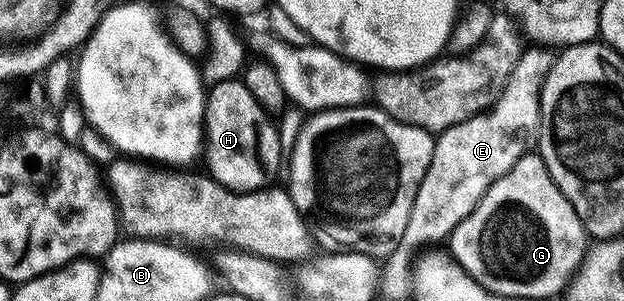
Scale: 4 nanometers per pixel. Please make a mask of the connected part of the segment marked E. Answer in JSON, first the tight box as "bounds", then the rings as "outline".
{"bounds":[392,47,553,268],"outline":[[[538,47],[523,50],[514,69],[511,70],[510,77],[507,78],[503,89],[500,90],[498,98],[495,99],[491,107],[441,132],[435,138],[434,156],[431,157],[430,167],[426,171],[422,185],[419,186],[418,193],[415,194],[407,227],[395,246],[397,249],[392,261],[396,266],[406,266],[405,268],[407,268],[421,250],[420,246],[442,238],[445,240],[451,236],[453,229],[476,207],[478,200],[481,199],[493,181],[508,172],[513,167],[514,161],[520,159],[527,152],[529,148],[527,145],[531,139],[533,142],[539,128],[540,82],[549,71],[552,61],[553,56],[549,50]]]}

